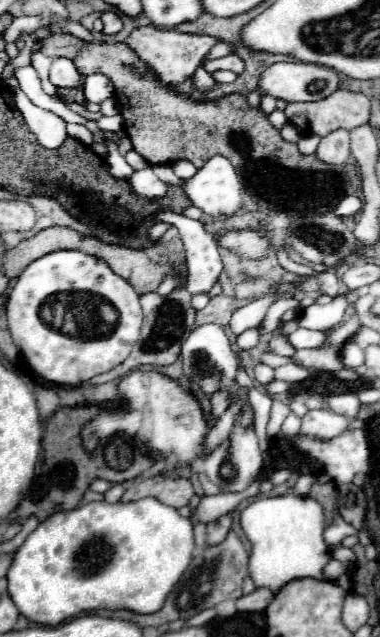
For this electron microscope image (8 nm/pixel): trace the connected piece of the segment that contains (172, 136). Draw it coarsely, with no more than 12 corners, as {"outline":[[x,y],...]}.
{"outline":[[43,38],[99,72],[151,166],[221,154],[291,216],[329,212],[345,170],[299,154],[245,94],[199,102],[127,44]]}

